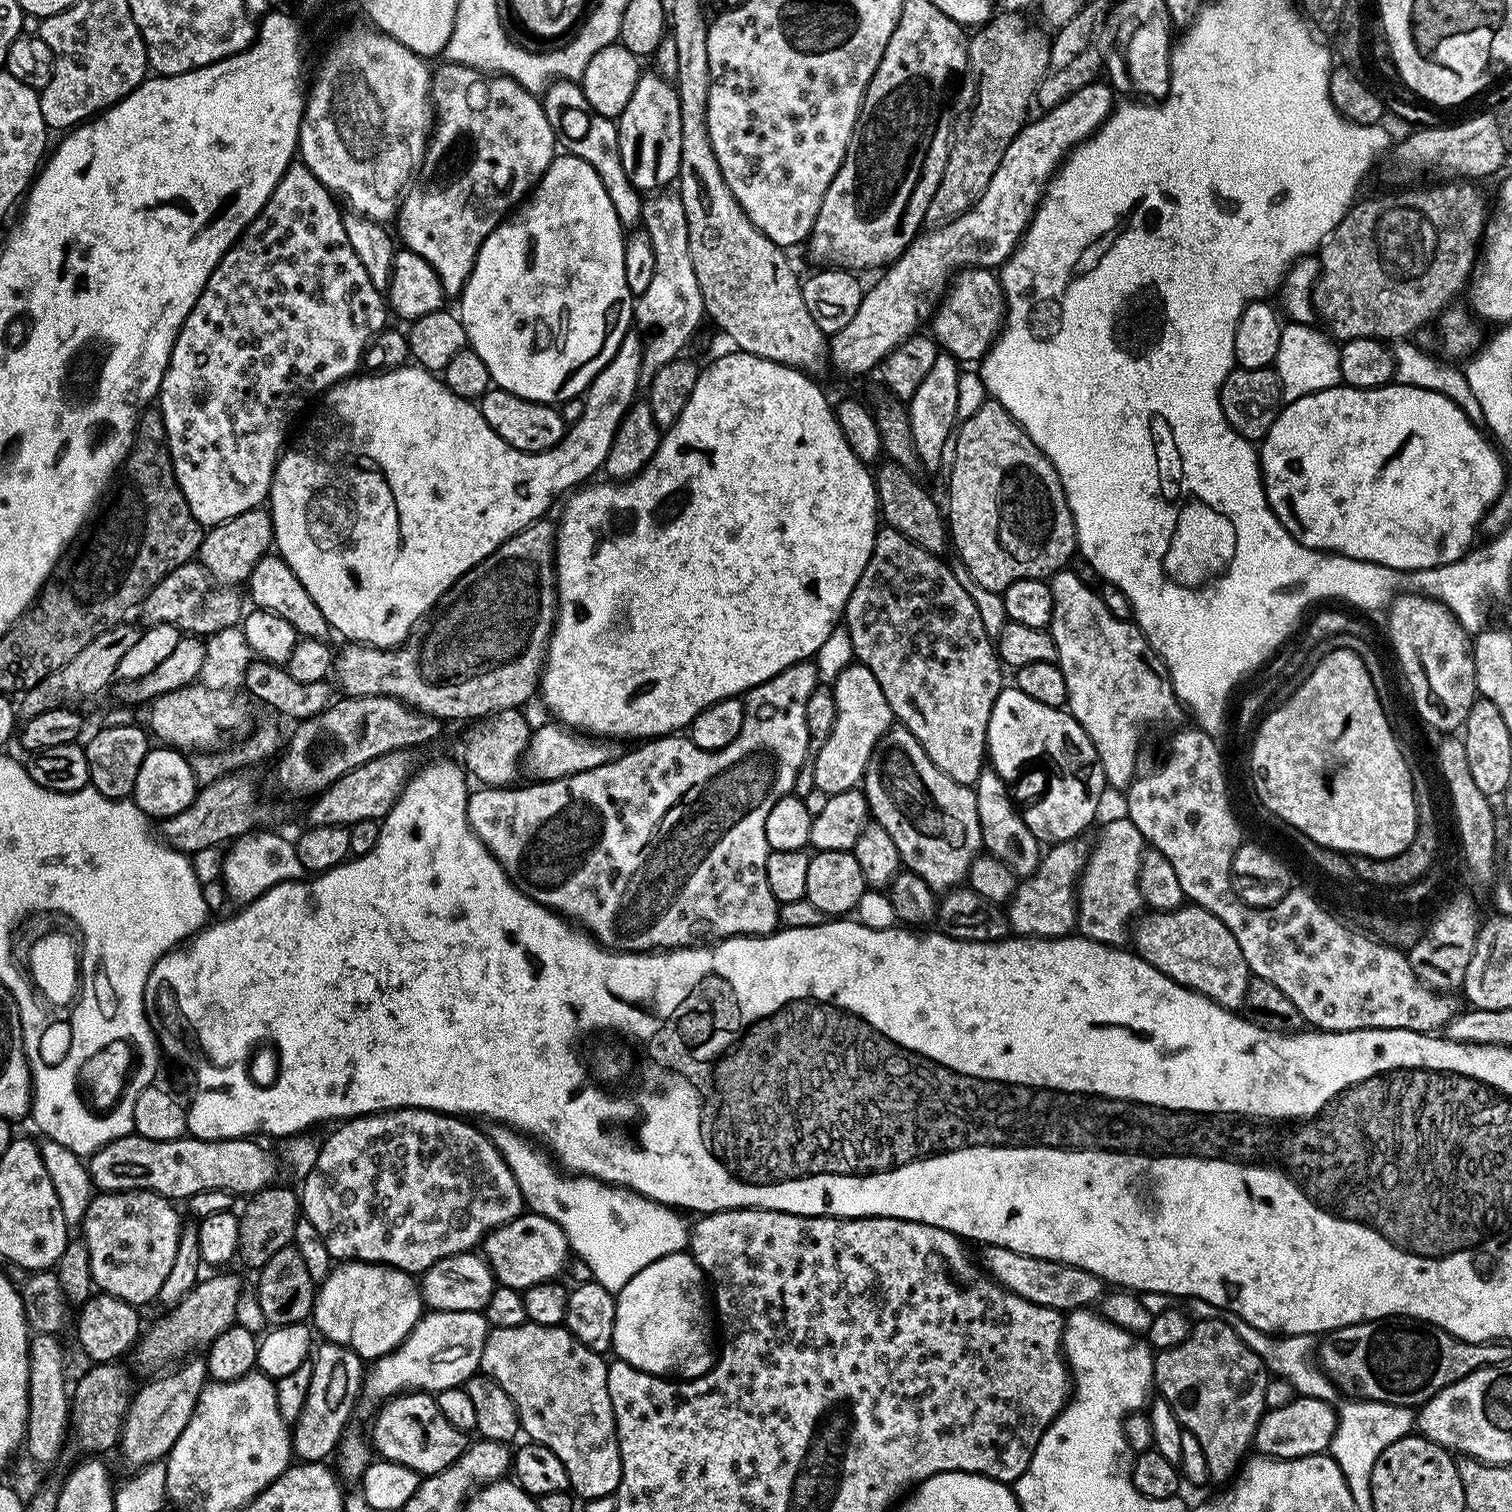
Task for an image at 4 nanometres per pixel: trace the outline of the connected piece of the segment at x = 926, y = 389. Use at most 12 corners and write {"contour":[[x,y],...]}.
{"contour":[[937,351],[907,401],[914,449],[940,467],[958,424],[961,365]]}

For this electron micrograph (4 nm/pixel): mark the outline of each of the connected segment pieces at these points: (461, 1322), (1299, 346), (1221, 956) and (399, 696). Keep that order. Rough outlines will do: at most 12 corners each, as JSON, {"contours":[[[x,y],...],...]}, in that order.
{"contours":[[[425,1311],[364,1373],[363,1403],[480,1372],[483,1312]],[[1315,325],[1282,326],[1274,367],[1288,403],[1341,382],[1340,349]],[[1191,902],[1141,915],[1136,955],[1229,1010],[1245,1007],[1242,946]],[[541,518],[398,648],[345,643],[344,696],[441,722],[519,709],[556,622]]]}

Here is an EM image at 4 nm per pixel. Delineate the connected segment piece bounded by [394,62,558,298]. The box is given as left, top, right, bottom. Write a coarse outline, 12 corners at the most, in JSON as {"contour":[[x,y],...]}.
{"contour":[[444,62],[394,224],[445,297],[557,155],[543,103]]}

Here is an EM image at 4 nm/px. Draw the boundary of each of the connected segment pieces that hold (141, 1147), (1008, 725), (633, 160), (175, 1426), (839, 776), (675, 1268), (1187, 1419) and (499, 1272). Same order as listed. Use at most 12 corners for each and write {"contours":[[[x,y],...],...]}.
{"contours":[[[123,1136],[87,1157],[93,1189],[206,1190],[277,1183],[255,1139]],[[1001,687],[986,760],[1037,768],[1022,812],[1041,842],[1076,840],[1106,792],[1086,730],[1064,708]],[[645,71],[618,118],[626,178],[641,194],[680,175],[676,85]],[[198,1356],[140,1387],[118,1452],[167,1457],[208,1382]],[[865,664],[830,687],[834,730],[815,756],[815,788],[863,781],[894,717]],[[687,1251],[615,1293],[611,1351],[651,1376],[712,1369],[706,1277]],[[1224,1319],[1155,1353],[1159,1399],[1227,1485],[1270,1372]],[[528,1210],[482,1241],[497,1284],[555,1281],[566,1234]]]}

